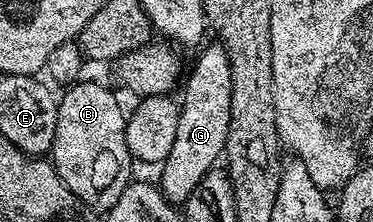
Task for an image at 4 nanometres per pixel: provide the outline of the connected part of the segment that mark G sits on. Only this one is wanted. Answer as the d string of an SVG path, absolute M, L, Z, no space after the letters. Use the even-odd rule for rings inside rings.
M221 45L207 47L199 55L191 76L187 79L187 88L179 103L177 137L173 137L173 149L164 157L161 164L157 186L167 202L183 205L197 189L207 173L220 162L226 149L226 137L223 131L229 131L231 116L231 66L227 51Z

